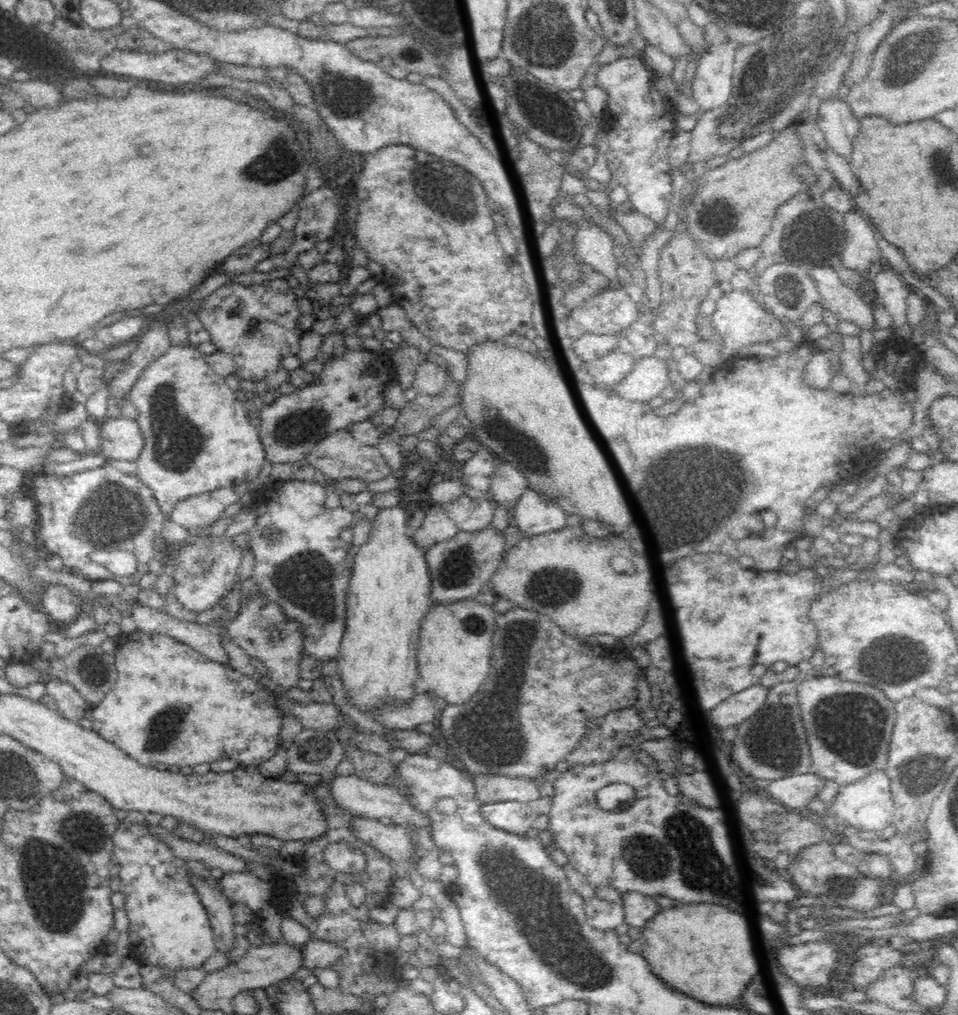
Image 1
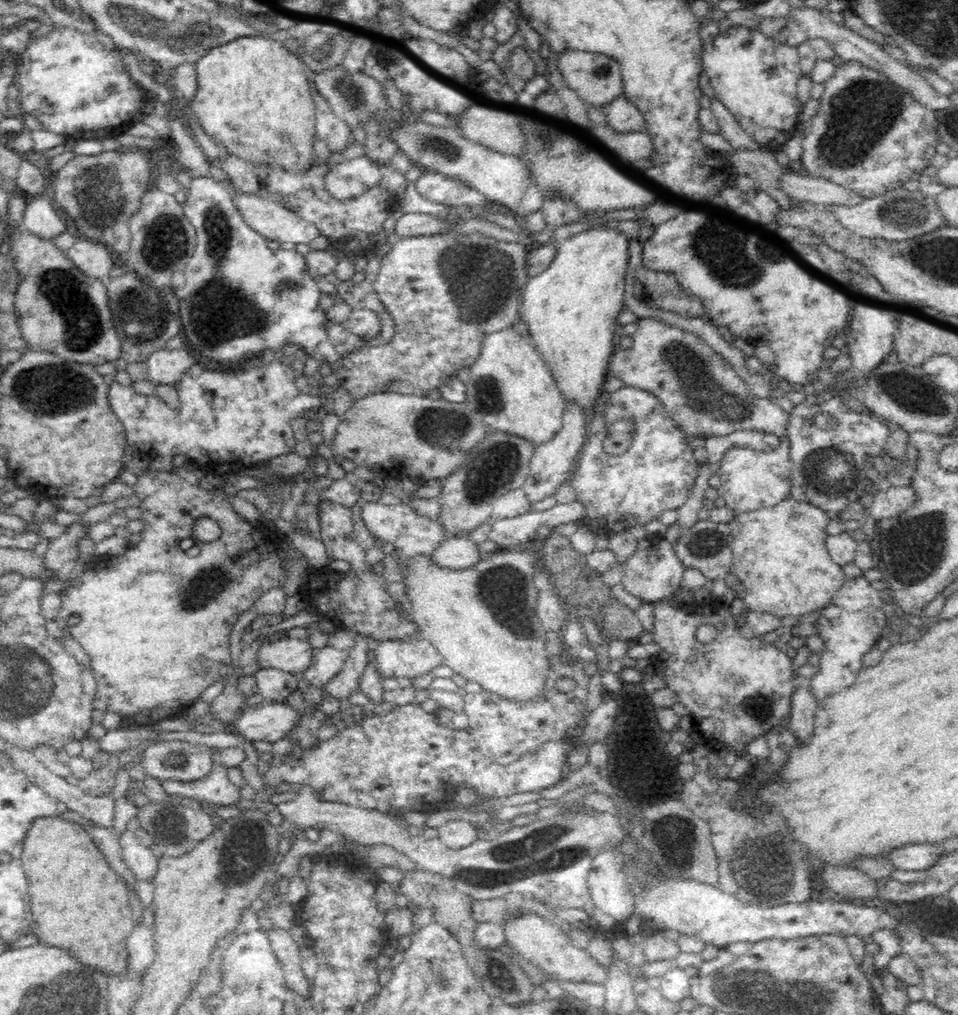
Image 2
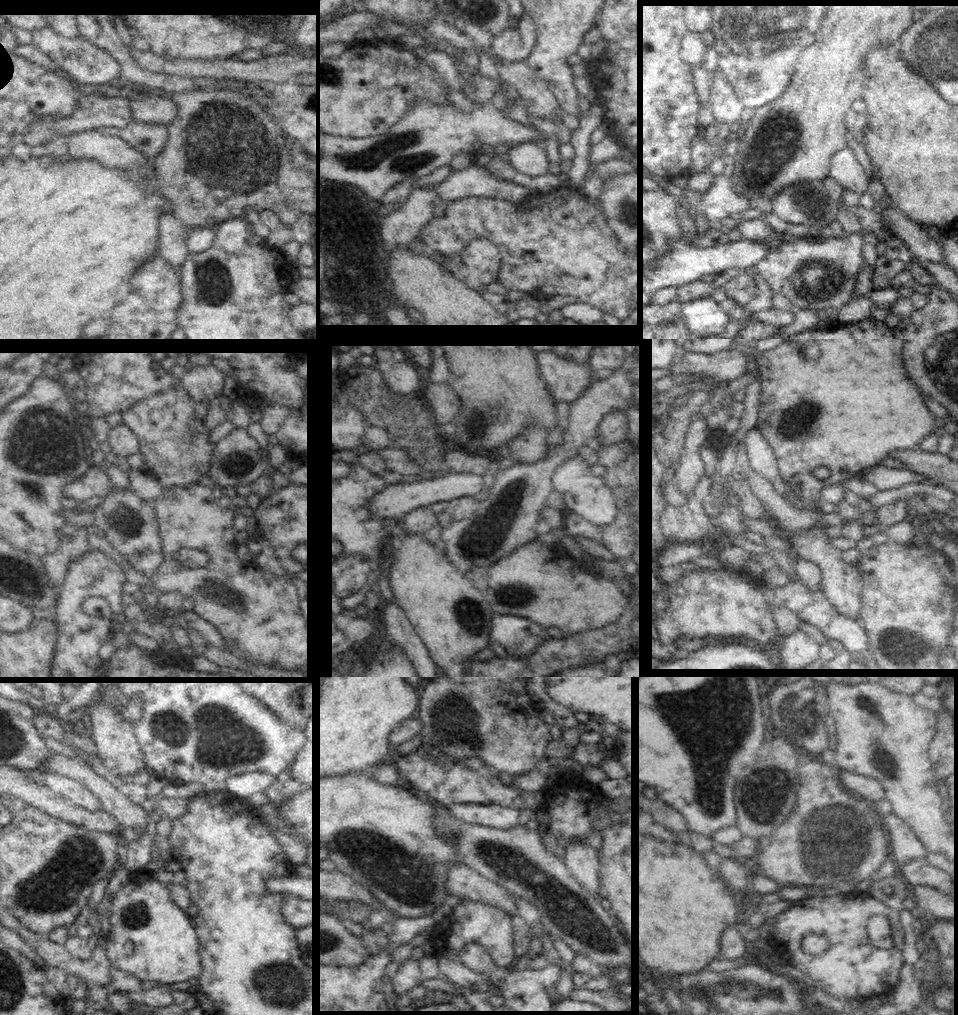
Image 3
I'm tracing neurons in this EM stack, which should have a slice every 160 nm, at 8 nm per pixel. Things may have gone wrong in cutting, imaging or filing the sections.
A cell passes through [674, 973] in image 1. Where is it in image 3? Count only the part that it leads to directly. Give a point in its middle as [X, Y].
[673, 908]

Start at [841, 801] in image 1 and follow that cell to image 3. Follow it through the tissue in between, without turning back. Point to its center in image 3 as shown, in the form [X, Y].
[906, 845]

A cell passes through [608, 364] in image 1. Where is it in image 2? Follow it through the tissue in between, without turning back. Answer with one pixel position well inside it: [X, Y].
[327, 662]

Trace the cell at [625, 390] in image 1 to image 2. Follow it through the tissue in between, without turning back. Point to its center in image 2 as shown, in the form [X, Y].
[291, 654]

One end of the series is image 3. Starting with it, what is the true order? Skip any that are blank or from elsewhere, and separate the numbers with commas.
3, 2, 1

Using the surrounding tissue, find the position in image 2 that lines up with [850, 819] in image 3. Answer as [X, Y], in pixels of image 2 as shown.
[82, 222]

